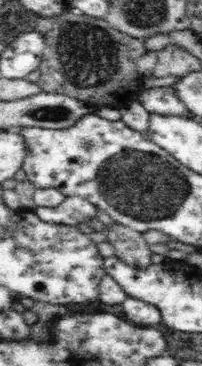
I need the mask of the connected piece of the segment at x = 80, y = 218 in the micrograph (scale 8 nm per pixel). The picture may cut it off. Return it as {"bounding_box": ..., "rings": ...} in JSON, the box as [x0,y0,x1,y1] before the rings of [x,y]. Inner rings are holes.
{"bounding_box":[34,196,97,226],"rings":[[[66,196],[58,206],[54,208],[37,206],[34,213],[42,222],[76,226],[81,222],[88,224],[90,219],[96,218],[97,210],[95,204],[84,200],[81,196]]]}

